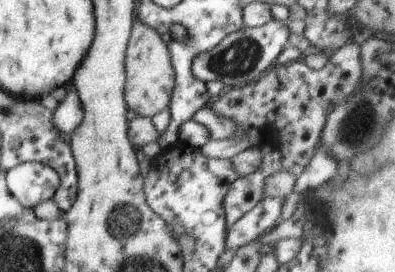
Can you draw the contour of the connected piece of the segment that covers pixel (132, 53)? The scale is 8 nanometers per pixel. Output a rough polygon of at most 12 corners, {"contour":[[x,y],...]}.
{"contour":[[133,21],[124,97],[139,116],[169,106],[176,79],[153,28]]}

